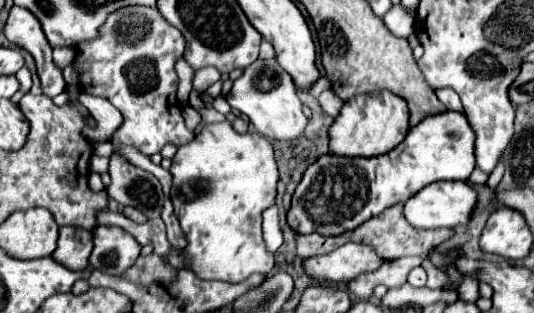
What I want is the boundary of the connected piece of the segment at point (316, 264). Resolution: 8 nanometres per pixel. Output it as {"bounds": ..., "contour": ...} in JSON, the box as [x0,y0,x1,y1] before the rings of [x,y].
{"bounds":[302,243,384,283],"contour":[[[346,243],[332,253],[304,259],[302,267],[312,281],[348,283],[356,279],[360,273],[376,271],[382,263],[384,261],[376,257],[376,251],[370,245]]]}

